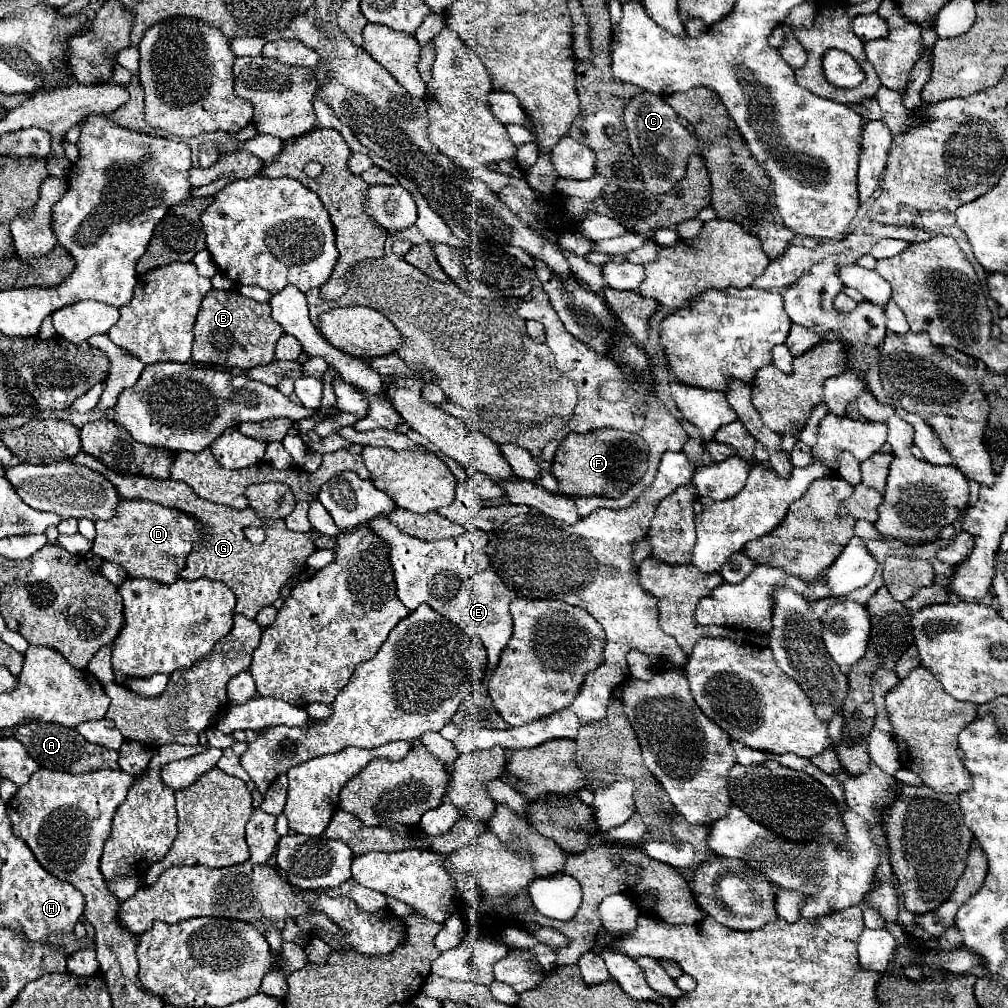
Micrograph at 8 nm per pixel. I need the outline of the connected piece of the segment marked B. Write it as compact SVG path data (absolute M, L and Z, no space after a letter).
M211 289L201 301L193 333L195 341L191 359L195 363L247 371L257 365L269 365L275 359L275 343L283 335L283 329L271 319L271 307L267 303L247 299L237 289Z

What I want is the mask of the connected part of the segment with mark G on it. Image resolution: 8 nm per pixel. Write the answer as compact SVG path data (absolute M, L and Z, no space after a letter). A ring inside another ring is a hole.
M79 451L75 457L69 457L73 463L81 463L91 467L93 471L103 473L119 491L121 497L125 499L141 499L141 501L151 501L159 503L163 507L173 507L189 517L193 517L201 525L201 541L197 541L187 557L187 569L181 571L181 577L185 579L199 579L199 577L209 577L209 579L221 579L223 583L229 585L229 589L237 597L235 613L241 613L249 619L255 619L257 613L273 605L279 589L289 581L291 575L301 573L305 569L305 559L315 551L313 545L313 533L295 533L289 531L285 521L273 521L269 525L261 523L259 517L255 517L253 509L231 509L227 505L217 505L213 501L201 499L189 489L187 483L183 481L173 481L173 479L155 479L155 477L143 477L143 475L121 475L113 473L109 467L105 467L97 457ZM247 527L263 527L267 533L265 541L261 545L255 545L247 541L245 529Z

